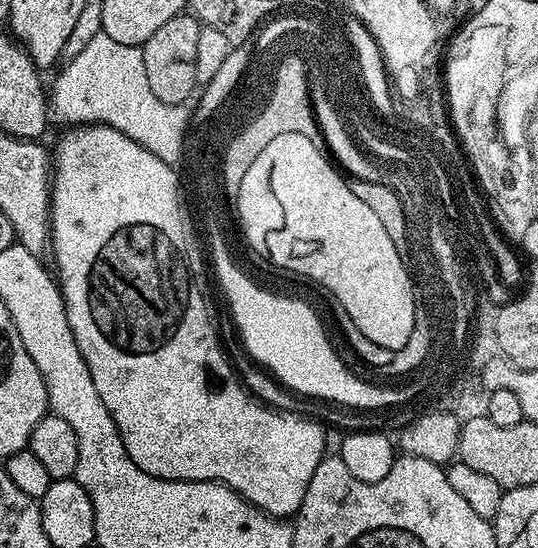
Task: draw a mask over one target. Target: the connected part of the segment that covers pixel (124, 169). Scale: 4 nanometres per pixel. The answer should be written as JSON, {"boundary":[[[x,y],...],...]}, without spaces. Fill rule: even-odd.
{"boundary":[[[80,125],[66,130],[67,133],[53,149],[53,180],[51,183],[51,243],[50,252],[55,252],[54,272],[57,274],[59,289],[63,292],[63,301],[67,304],[67,318],[77,339],[77,345],[93,375],[93,384],[97,386],[97,395],[101,403],[113,415],[113,423],[117,423],[121,439],[125,443],[125,451],[145,471],[154,477],[170,481],[219,481],[229,486],[234,493],[242,495],[248,503],[255,505],[262,513],[280,519],[294,518],[301,507],[301,499],[305,499],[305,491],[309,487],[309,479],[313,479],[313,471],[322,463],[325,456],[323,450],[324,426],[318,420],[310,421],[299,413],[283,417],[279,413],[271,413],[252,401],[247,401],[243,393],[239,393],[239,385],[231,381],[231,373],[227,373],[227,365],[223,365],[223,357],[219,357],[219,349],[215,349],[215,337],[211,337],[211,325],[207,325],[207,317],[201,312],[199,293],[191,281],[189,268],[189,243],[183,234],[185,212],[181,200],[181,177],[175,173],[168,162],[157,159],[153,151],[141,147],[121,131],[108,125]]]}

